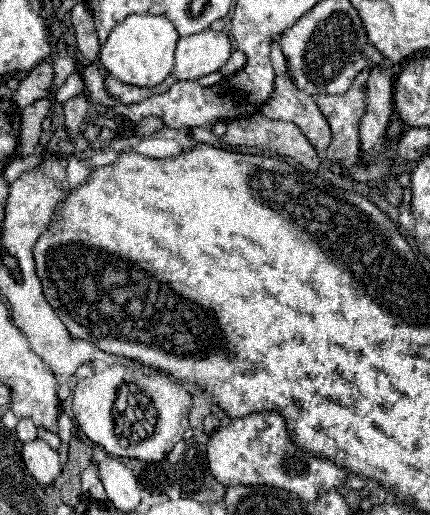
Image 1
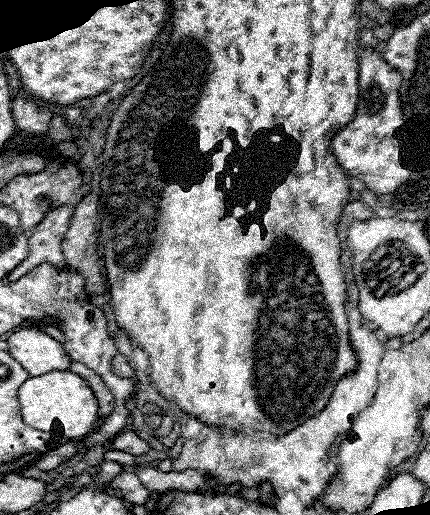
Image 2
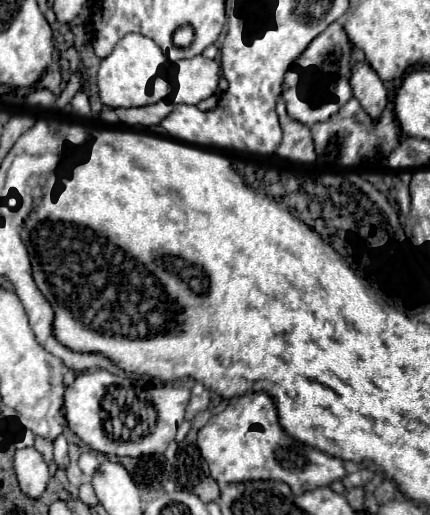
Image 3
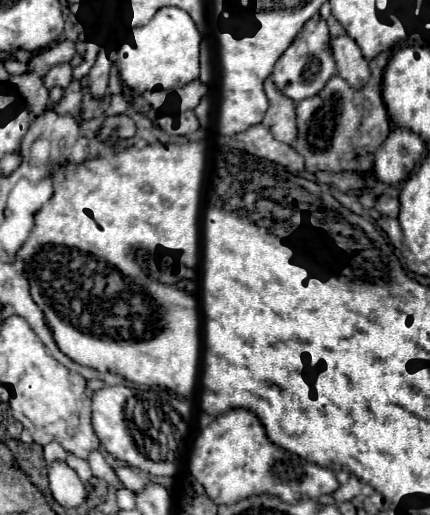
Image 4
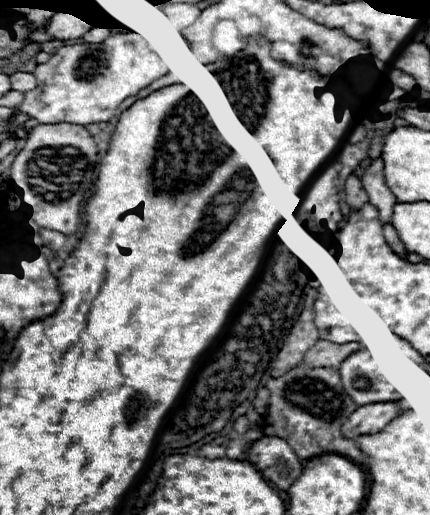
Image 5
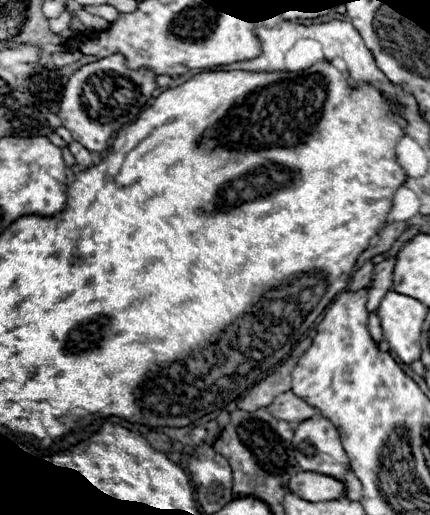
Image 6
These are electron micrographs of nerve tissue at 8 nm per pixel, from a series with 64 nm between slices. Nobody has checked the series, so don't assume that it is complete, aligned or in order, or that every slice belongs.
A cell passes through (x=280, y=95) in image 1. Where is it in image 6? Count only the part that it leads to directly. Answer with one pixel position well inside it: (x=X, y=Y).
(x=286, y=406)

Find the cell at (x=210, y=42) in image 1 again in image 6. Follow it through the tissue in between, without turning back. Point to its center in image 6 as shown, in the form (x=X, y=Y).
(x=401, y=317)

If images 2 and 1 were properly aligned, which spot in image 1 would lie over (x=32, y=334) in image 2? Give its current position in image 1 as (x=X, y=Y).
(x=219, y=57)

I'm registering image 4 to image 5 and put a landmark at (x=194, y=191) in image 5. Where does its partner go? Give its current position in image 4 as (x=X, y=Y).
(x=138, y=292)

